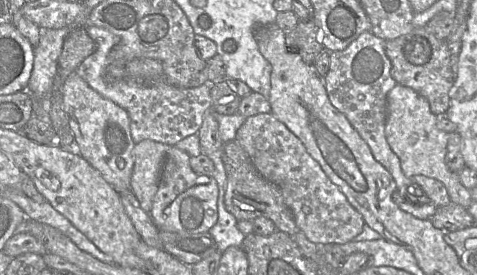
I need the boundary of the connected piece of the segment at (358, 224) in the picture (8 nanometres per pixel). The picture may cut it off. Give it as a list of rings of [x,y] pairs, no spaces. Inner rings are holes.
[[[272,113],[248,117],[238,129],[235,140],[248,154],[259,174],[280,189],[297,227],[308,240],[315,244],[344,244],[362,232],[365,224],[362,215],[328,178],[300,139]]]

